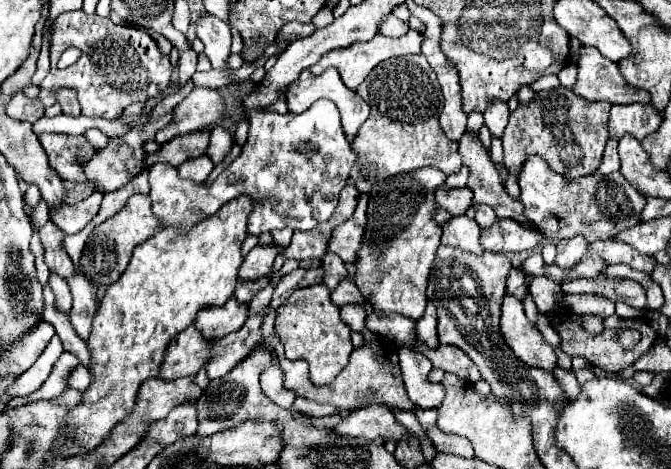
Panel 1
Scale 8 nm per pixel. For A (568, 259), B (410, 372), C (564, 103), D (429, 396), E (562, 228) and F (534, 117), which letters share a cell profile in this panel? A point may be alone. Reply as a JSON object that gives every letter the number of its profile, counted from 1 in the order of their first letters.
{"A":1,"B":2,"C":3,"D":2,"E":4,"F":3}

